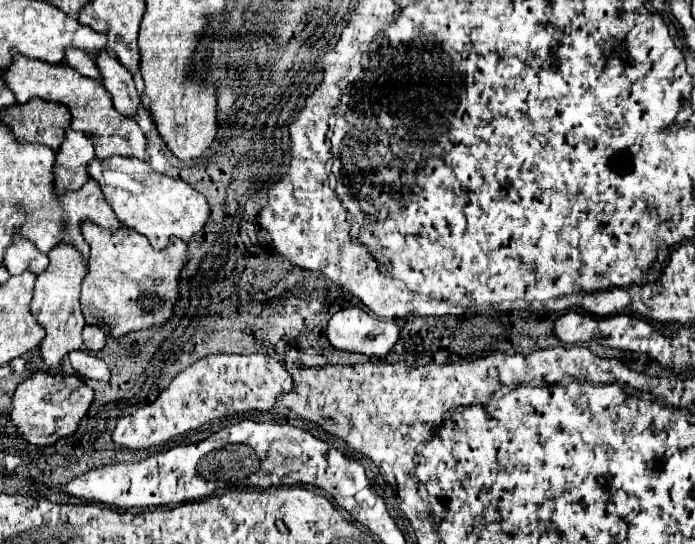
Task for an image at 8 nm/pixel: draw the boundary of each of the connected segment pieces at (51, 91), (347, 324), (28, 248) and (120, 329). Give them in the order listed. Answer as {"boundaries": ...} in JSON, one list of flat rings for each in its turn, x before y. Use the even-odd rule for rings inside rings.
{"boundaries":[[[18,53,14,57,12,65,8,71,4,71,4,77,8,79,8,87,12,87,16,101,18,103,28,103,30,99,38,97,44,101,56,101,62,103,70,109,72,113,72,129,86,133,92,140,96,157,106,159,106,157,136,157,140,161,146,161,146,137,140,131,138,123,134,119,124,119,114,107,108,91,104,85,100,85,94,79,88,79,80,73,76,73,68,65,50,65,40,59,30,59]],[[348,307,348,309,340,309,336,315,332,315,326,335,328,335,328,341,340,351,352,351,352,353,362,353,362,355,374,357,374,359,382,359,394,347,394,343,400,339,400,327,394,325,392,321,376,319,372,313,368,313,360,307]],[[14,239,14,245,4,255,4,267,10,275,18,275,22,271,32,271,38,275,48,267,48,255,36,251,36,247,32,247,26,239]],[[96,223,84,225,84,239,88,239,90,245,90,259,88,259,88,273,81,284,80,306,86,324,100,327,106,335,126,335,130,331,138,329,150,329,150,327,162,327,168,319,174,315,174,303,180,297,178,285,182,279,182,269,186,265,186,243,180,239,172,239,170,247,164,251,156,251,144,235,140,235,134,229,124,231,104,231,102,227,96,227]]]}

